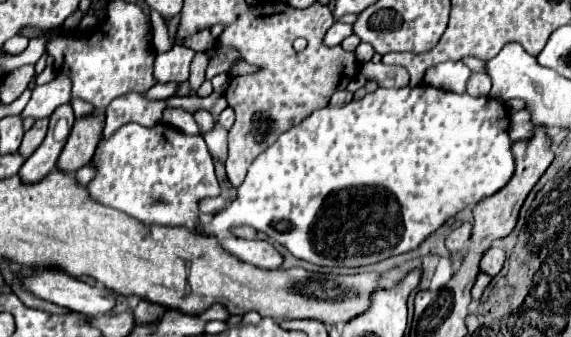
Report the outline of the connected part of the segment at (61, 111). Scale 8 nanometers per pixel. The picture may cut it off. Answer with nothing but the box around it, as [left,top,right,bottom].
[50,104,74,126]

